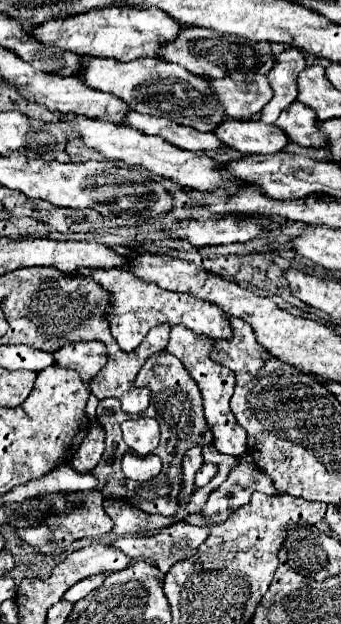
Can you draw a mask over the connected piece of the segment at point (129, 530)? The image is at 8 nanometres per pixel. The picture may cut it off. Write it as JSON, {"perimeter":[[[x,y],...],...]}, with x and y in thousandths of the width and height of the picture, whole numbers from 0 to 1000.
{"perimeter":[[[328,798],[305,801],[311,824],[334,833],[334,856],[340,859],[387,859],[411,853],[452,853],[522,837],[522,830],[481,830],[428,824],[393,811],[370,811],[370,804],[334,804]]]}

